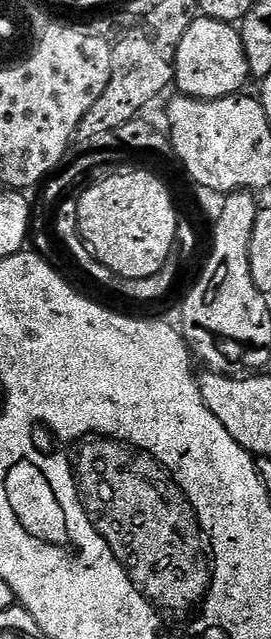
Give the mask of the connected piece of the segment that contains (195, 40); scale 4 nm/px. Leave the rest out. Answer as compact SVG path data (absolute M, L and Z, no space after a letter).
M196 17L193 25L185 29L181 45L177 45L174 86L182 94L195 99L220 99L226 95L238 95L249 80L251 70L245 55L245 45L240 28L210 17Z

